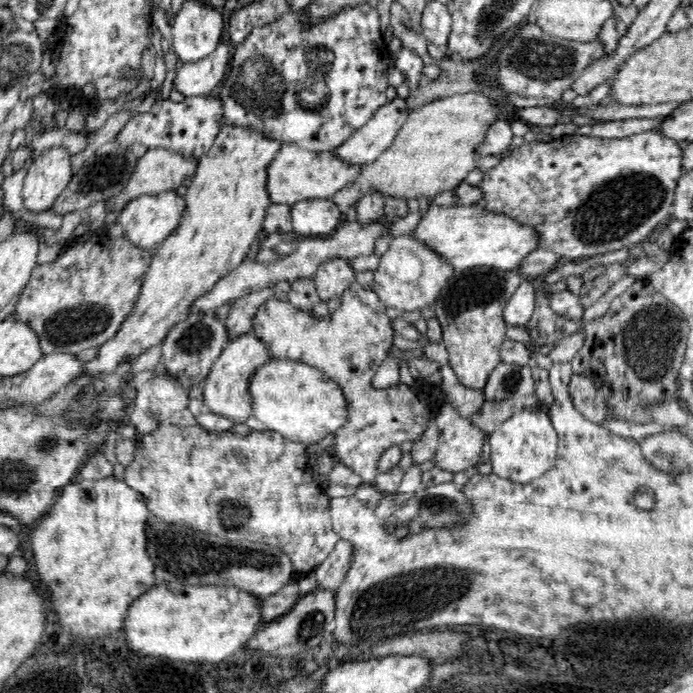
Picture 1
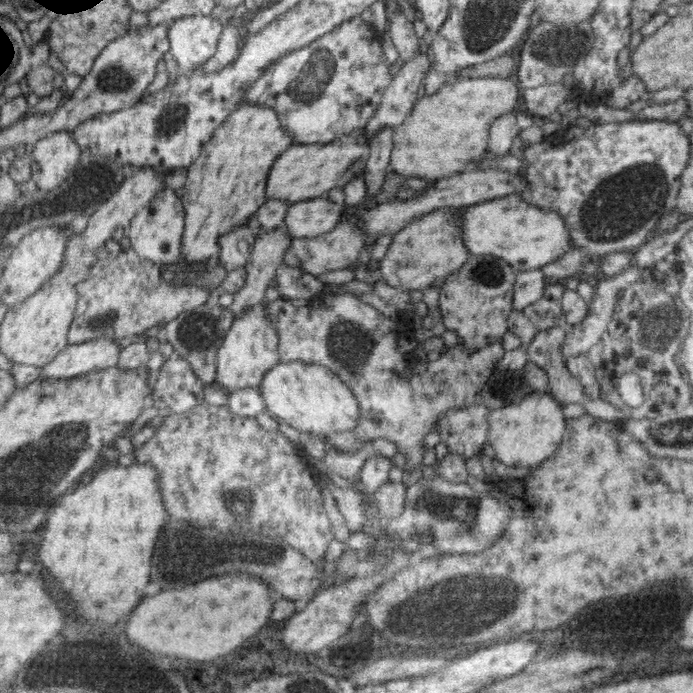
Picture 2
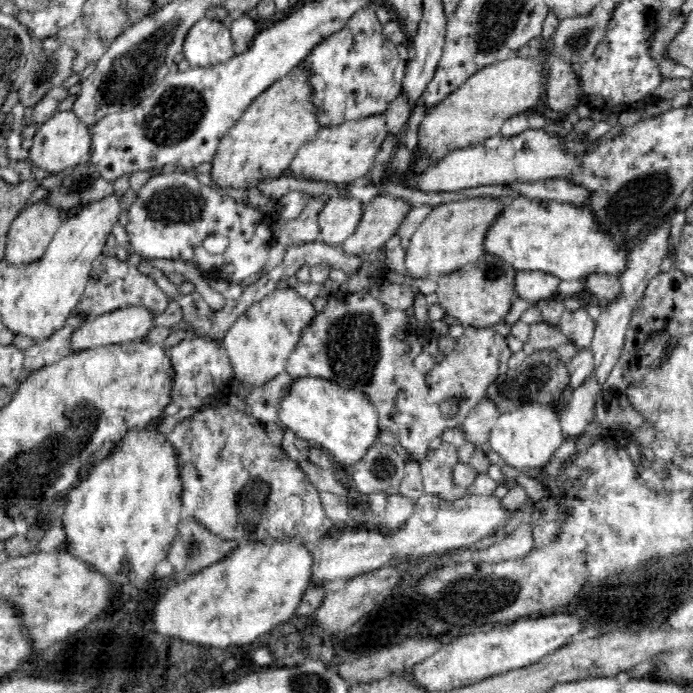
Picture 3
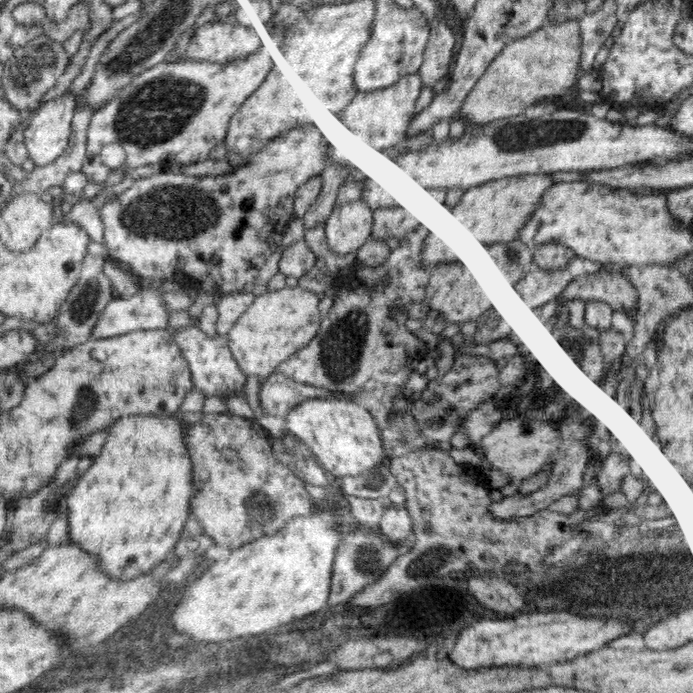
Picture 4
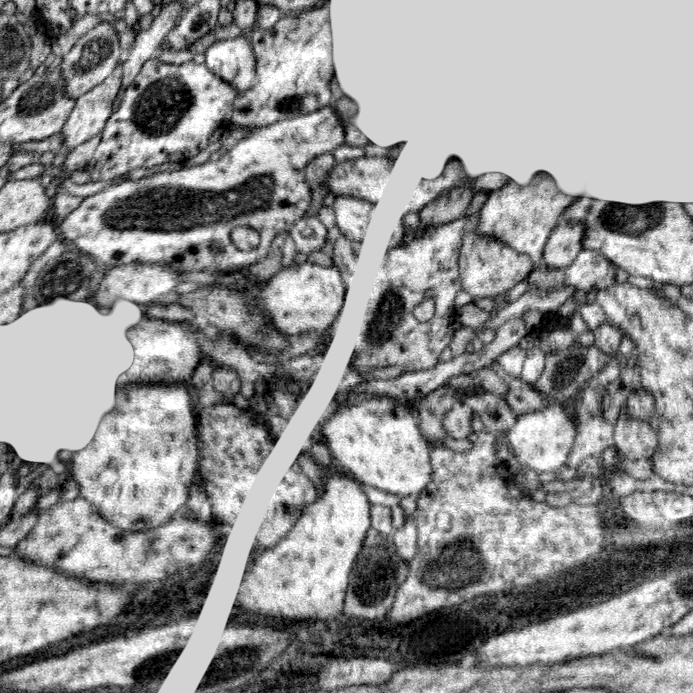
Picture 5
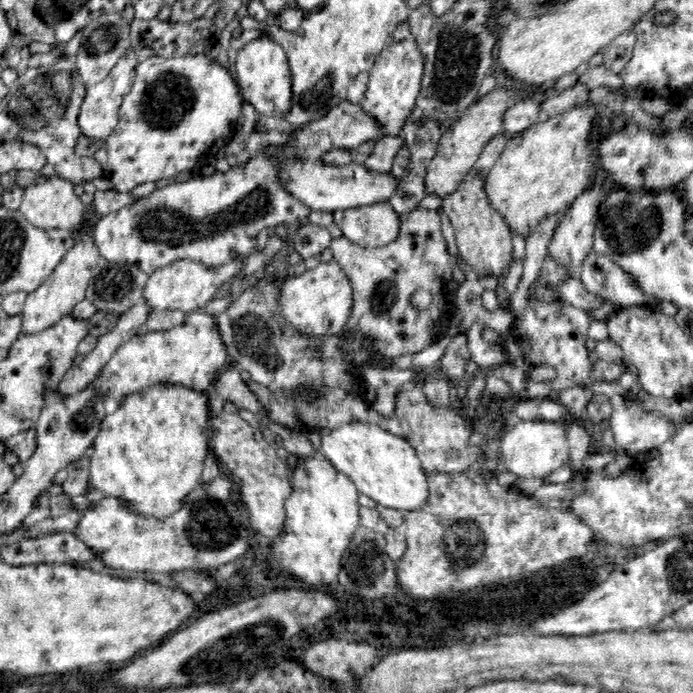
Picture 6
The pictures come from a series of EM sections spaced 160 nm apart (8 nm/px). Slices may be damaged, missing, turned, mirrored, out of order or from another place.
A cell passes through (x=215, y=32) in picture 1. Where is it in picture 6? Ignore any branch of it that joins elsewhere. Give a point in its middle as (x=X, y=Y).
(x=264, y=71)

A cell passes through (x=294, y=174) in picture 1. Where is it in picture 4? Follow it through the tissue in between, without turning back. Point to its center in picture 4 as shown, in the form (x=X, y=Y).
(x=375, y=121)

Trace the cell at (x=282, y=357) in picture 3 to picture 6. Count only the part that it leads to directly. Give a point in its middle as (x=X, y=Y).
(x=319, y=302)

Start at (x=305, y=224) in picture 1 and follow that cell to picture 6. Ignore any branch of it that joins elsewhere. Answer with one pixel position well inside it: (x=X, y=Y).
(x=376, y=226)

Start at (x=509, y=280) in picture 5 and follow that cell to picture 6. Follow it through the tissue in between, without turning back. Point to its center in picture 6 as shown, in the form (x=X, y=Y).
(x=485, y=243)

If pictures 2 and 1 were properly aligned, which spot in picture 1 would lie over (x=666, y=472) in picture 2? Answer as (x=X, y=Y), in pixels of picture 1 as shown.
(x=662, y=492)

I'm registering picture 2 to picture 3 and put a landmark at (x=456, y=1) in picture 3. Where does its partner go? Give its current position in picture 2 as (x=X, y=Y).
(x=448, y=4)

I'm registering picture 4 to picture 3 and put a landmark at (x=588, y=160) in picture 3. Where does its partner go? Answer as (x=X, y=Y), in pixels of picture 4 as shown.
(x=601, y=145)

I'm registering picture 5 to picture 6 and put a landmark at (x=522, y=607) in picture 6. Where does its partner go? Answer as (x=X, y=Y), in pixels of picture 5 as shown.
(x=533, y=621)

